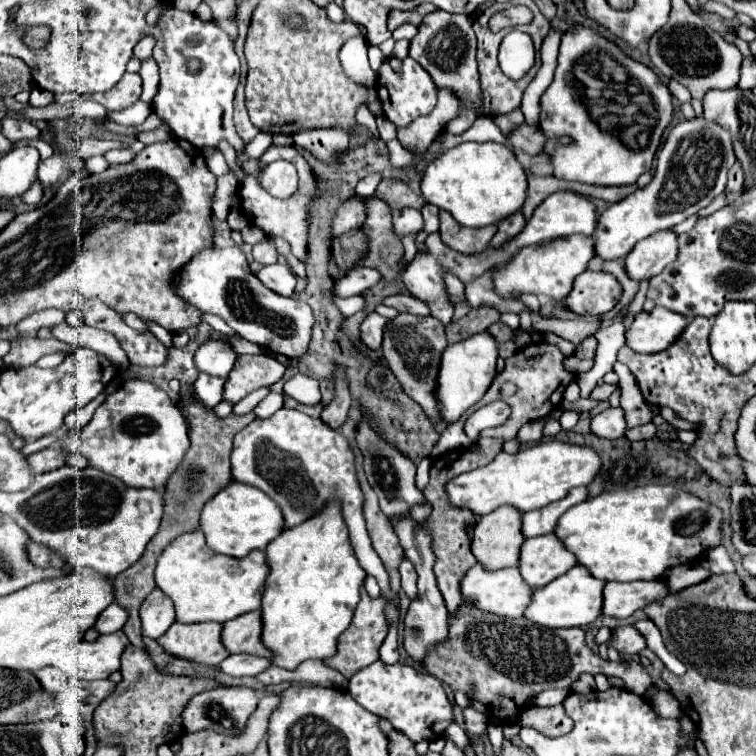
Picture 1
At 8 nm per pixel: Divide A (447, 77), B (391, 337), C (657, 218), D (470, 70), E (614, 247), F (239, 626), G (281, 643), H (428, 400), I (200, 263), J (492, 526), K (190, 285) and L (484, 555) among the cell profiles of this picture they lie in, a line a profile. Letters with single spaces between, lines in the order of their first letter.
A D
B H
C E
F
G
I K
J L

